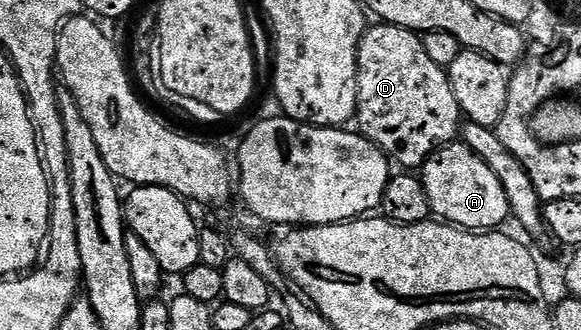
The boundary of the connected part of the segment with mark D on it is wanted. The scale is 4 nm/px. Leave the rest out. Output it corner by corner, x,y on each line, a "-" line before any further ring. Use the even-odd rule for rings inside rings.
375,26
365,30
360,42
355,122
360,123
359,134
382,148
393,164
420,169
430,156
461,134
462,112
447,70
430,61
417,32

